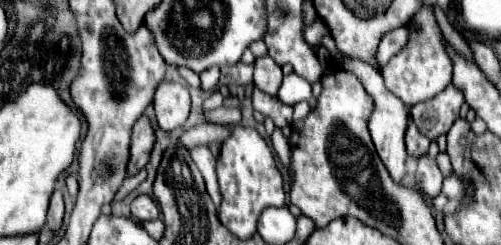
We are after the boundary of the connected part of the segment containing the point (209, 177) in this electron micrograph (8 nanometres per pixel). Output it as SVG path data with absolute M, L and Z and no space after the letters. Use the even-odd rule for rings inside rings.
M195 146L189 150L193 156L193 162L197 164L197 168L201 170L205 184L207 184L207 192L211 196L211 200L215 202L215 206L219 208L221 204L221 194L219 194L219 186L217 186L217 176L215 176L215 158L209 152L207 146Z

